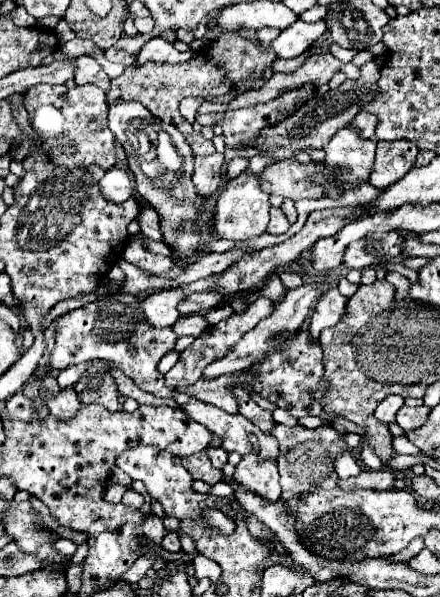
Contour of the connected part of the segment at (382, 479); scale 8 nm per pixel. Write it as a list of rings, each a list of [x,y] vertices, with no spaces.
[[[364,470],[360,476],[354,476],[350,480],[340,480],[338,484],[344,490],[352,490],[352,488],[370,488],[370,490],[392,490],[396,482],[396,476],[390,470]]]

